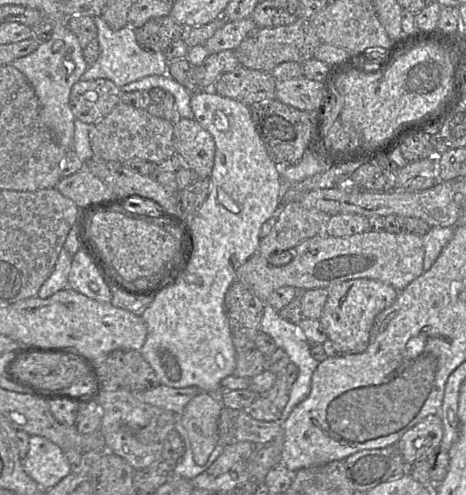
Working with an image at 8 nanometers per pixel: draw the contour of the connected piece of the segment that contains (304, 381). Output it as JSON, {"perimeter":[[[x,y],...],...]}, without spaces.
{"perimeter":[[[269,304],[265,305],[260,331],[270,335],[277,348],[283,349],[290,361],[298,368],[298,377],[289,388],[289,401],[282,410],[282,420],[284,420],[294,407],[309,395],[312,374],[319,362],[311,356],[309,341],[299,324],[286,321]]]}

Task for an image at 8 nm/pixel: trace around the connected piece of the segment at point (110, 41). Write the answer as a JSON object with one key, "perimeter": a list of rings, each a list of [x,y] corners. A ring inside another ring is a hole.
{"perimeter":[[[102,16],[94,17],[97,26],[97,40],[100,45],[100,56],[98,60],[87,67],[81,80],[96,80],[99,78],[109,79],[119,88],[151,75],[162,75],[167,73],[168,61],[163,52],[147,52],[142,49],[135,36],[135,27],[127,24],[120,30],[112,30]]]}

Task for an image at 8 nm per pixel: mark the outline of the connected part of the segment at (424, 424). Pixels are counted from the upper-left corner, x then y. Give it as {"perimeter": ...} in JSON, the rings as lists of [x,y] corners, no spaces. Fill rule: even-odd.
{"perimeter":[[[433,414],[429,415],[423,420],[421,420],[419,423],[417,423],[415,426],[410,428],[408,431],[406,431],[400,438],[400,440],[397,442],[397,447],[399,448],[404,460],[408,464],[408,472],[409,472],[409,465],[412,465],[414,462],[427,459],[428,456],[437,448],[440,447],[442,437],[443,437],[443,422],[441,419],[441,416],[439,414]]]}

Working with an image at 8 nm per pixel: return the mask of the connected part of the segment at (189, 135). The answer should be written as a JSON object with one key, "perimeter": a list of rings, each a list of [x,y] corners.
{"perimeter":[[[177,117],[173,123],[175,154],[198,178],[210,178],[216,150],[212,135],[195,119]]]}

